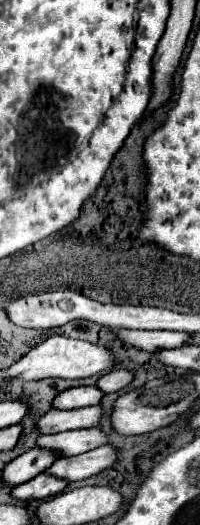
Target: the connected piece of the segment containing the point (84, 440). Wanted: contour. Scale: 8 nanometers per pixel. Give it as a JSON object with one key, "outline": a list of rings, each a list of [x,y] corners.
{"outline":[[[92,427],[92,429],[64,431],[64,433],[56,433],[56,435],[40,435],[36,445],[44,447],[44,449],[54,449],[60,455],[80,455],[80,453],[92,451],[96,447],[110,445],[110,439],[102,429]]]}

